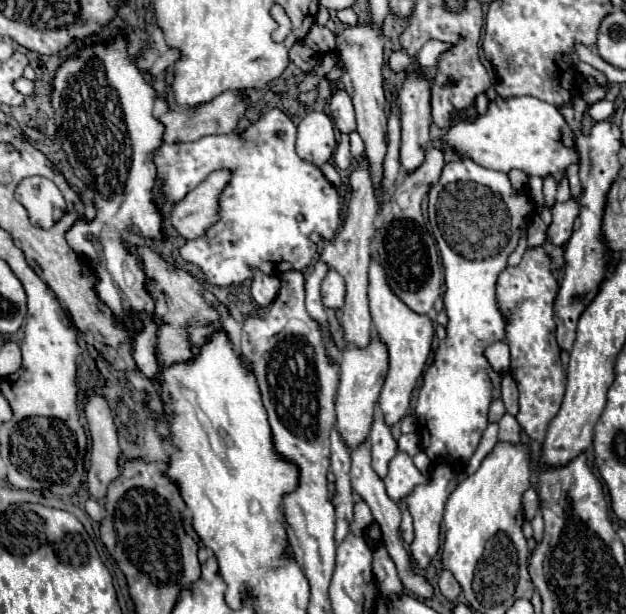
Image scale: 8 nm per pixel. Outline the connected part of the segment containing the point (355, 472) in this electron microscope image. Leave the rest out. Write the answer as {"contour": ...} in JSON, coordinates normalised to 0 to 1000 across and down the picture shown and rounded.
{"contour":[[[583,720],[583,723],[577,723],[570,733],[561,736],[561,749],[564,749],[564,752],[561,752],[561,792],[564,792],[564,798],[589,821],[589,827],[593,827],[593,834],[596,834],[596,844],[599,844],[599,850],[602,850],[605,860],[609,860],[612,886],[618,889],[618,896],[621,896],[621,902],[625,902],[625,909],[628,909],[628,915],[631,915],[631,922],[634,922],[634,932],[637,932],[637,941],[641,941],[644,954],[647,954],[653,964],[666,967],[666,971],[685,974],[685,971],[692,967],[692,958],[688,958],[688,951],[685,951],[673,935],[663,935],[663,932],[660,932],[657,915],[653,915],[653,902],[650,902],[650,896],[644,893],[644,879],[641,879],[641,873],[637,873],[641,824],[618,808],[612,782],[596,769],[589,730],[593,730],[589,720]]]}

